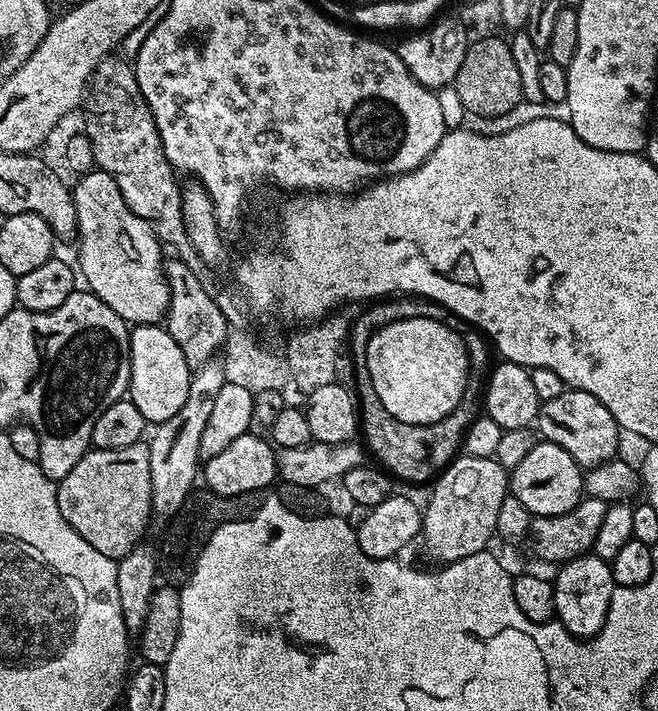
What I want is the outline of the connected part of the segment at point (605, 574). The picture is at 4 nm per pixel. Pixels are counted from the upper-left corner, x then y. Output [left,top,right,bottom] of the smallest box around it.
[551,554,617,638]

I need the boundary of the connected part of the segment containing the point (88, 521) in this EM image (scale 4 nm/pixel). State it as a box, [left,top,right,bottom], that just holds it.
[56,443,152,562]

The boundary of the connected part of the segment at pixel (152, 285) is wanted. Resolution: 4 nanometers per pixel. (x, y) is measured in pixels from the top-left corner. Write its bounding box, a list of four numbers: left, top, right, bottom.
[71,170,168,325]

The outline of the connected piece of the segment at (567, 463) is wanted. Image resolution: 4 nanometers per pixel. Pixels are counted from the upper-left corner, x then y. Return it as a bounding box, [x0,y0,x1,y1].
[510,442,585,516]

